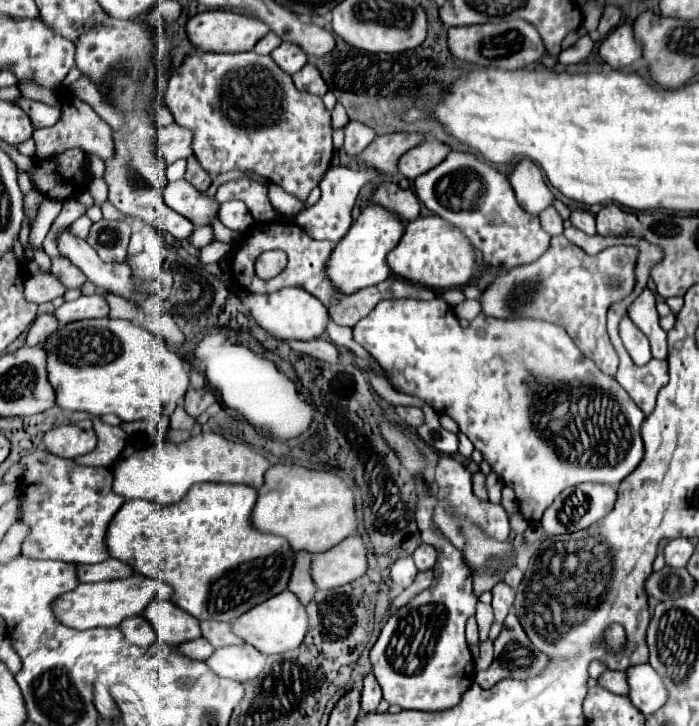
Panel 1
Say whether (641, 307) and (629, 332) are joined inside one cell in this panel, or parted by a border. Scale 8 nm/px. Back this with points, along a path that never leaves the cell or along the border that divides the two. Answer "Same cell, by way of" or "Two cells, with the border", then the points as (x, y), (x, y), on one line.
Two cells, with the border (625, 312), (628, 313), (632, 322), (648, 337), (653, 359)

